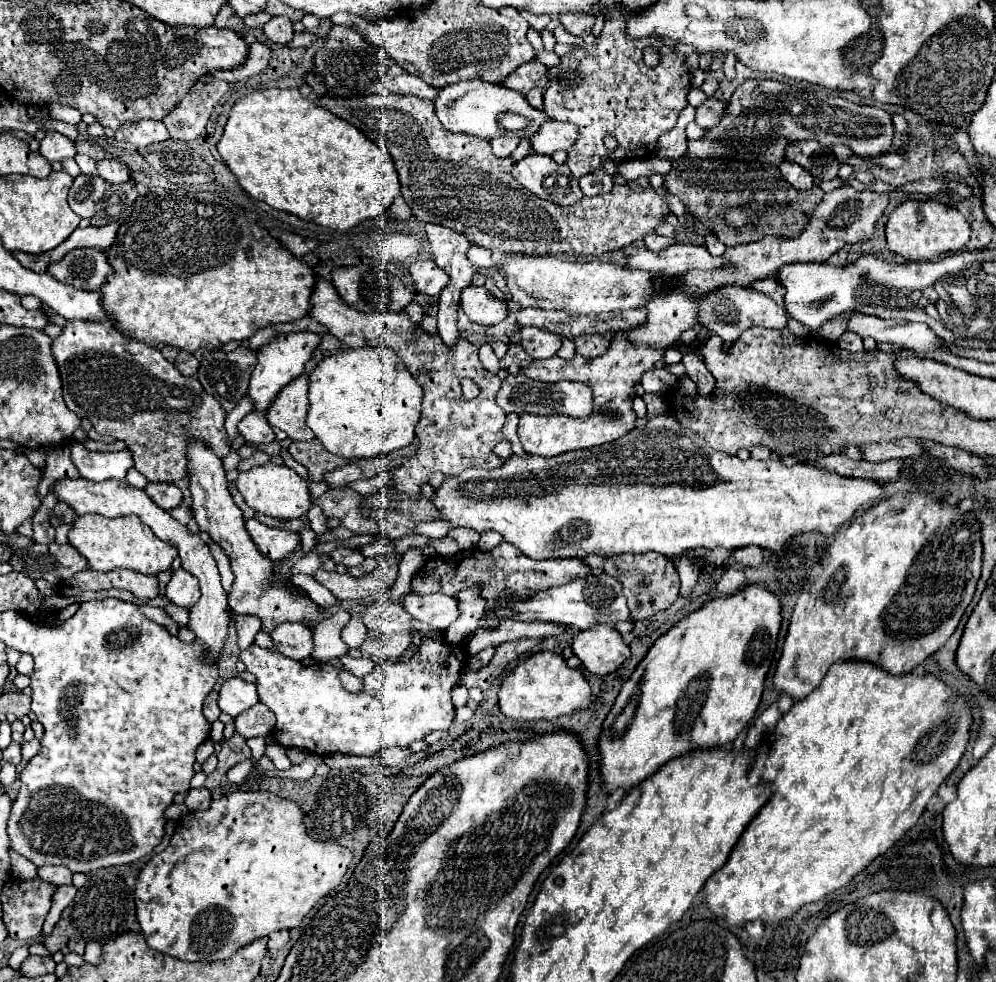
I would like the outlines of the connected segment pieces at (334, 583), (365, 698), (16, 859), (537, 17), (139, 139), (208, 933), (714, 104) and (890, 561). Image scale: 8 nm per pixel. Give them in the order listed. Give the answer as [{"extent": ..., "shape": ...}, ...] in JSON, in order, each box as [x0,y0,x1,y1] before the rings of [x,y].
[{"extent":[314,565,398,600],"shape":[[[379,565],[379,577],[374,574],[364,574],[360,578],[352,578],[348,574],[338,572],[314,572],[314,578],[326,586],[338,600],[366,600],[382,590],[390,588],[398,576],[398,565],[386,567]]]},{"extent":[240,636,462,756],"shape":[[[428,636],[422,638],[420,652],[414,654],[408,662],[388,662],[378,664],[376,670],[368,676],[382,676],[382,688],[370,688],[364,686],[366,692],[360,690],[360,694],[348,692],[340,680],[338,670],[330,664],[312,664],[306,666],[298,660],[286,658],[280,652],[260,648],[256,644],[250,644],[242,654],[240,660],[246,664],[246,670],[256,676],[256,688],[260,702],[266,704],[276,714],[276,730],[274,738],[282,746],[300,746],[308,752],[316,754],[354,754],[354,756],[374,756],[380,750],[388,746],[410,746],[414,740],[424,740],[430,732],[436,730],[448,730],[454,720],[454,706],[450,700],[450,692],[458,682],[460,670],[462,670],[462,654],[448,652],[452,650],[444,640],[430,640]]]},{"extent":[10,850,36,880],"shape":[[[10,850],[10,856],[12,856],[12,876],[16,880],[30,880],[30,878],[36,878],[36,866],[32,862],[28,862],[26,858],[18,856],[16,852]]]},{"extent":[520,12,550,30],"shape":[[[520,12],[522,14],[522,18],[532,26],[532,28],[536,28],[536,30],[544,30],[546,26],[548,26],[548,22],[550,22],[550,16],[546,16],[546,14],[530,14],[530,12]]]},{"extent":[114,120,168,146],"shape":[[[138,120],[122,124],[116,130],[114,138],[130,142],[134,146],[150,146],[154,142],[168,140],[168,130],[160,120]]]},{"extent":[134,790,352,962],"shape":[[[238,790],[214,798],[208,810],[182,816],[168,847],[154,854],[140,870],[134,886],[138,924],[146,936],[146,944],[156,952],[184,962],[224,960],[238,948],[274,930],[300,928],[304,916],[318,900],[342,882],[352,858],[352,850],[308,836],[296,802],[284,800],[268,790]]]},{"extent":[696,98,724,128],"shape":[[[708,98],[704,104],[700,104],[696,108],[696,124],[702,128],[710,128],[720,120],[720,114],[724,110],[724,102],[716,100],[716,98]]]},{"extent":[774,492,980,702],"shape":[[[896,492],[880,500],[880,504],[840,528],[832,536],[824,560],[814,566],[790,616],[782,656],[774,672],[774,690],[798,702],[820,686],[832,664],[842,660],[870,662],[894,676],[910,674],[956,630],[974,596],[980,566],[980,524],[974,514],[962,514],[956,506],[940,506],[928,494],[918,492]]]}]

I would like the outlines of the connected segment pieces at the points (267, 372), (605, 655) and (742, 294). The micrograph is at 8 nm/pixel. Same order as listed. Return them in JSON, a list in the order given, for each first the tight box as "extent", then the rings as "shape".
[{"extent":[248,332,320,412],"shape":[[[296,332],[296,334],[278,334],[276,340],[260,346],[258,352],[258,364],[252,372],[250,386],[248,386],[248,398],[254,402],[252,412],[262,412],[270,408],[270,404],[276,400],[278,392],[296,376],[304,372],[304,364],[310,360],[312,352],[316,350],[320,338],[314,332]]]},{"extent":[572,624,630,676],"shape":[[[598,624],[574,636],[572,652],[596,676],[614,672],[630,658],[630,648],[624,644],[620,632],[608,624]]]},{"extent":[698,286,788,340],"shape":[[[726,286],[720,288],[716,292],[712,292],[710,296],[706,296],[702,300],[702,308],[700,308],[700,316],[698,322],[712,328],[712,334],[718,334],[722,340],[736,340],[744,330],[752,328],[752,326],[762,326],[762,328],[772,328],[772,330],[782,330],[786,328],[788,322],[788,314],[784,310],[784,306],[776,304],[770,296],[760,294],[752,288],[738,288],[738,286]]]}]

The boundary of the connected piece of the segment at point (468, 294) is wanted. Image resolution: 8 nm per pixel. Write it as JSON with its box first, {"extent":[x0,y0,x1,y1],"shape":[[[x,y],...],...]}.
{"extent":[460,284,508,326],"shape":[[[476,284],[464,288],[464,292],[460,294],[460,306],[472,322],[482,326],[494,326],[508,316],[508,306],[484,286]]]}

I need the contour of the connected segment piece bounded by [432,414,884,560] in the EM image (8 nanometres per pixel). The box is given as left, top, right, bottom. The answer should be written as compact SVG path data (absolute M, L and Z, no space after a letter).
M662 414L612 444L566 452L554 458L510 456L502 468L464 470L458 476L444 478L432 502L440 508L442 520L448 520L452 526L468 526L476 532L496 530L528 558L546 560L584 558L588 554L638 554L650 550L670 556L696 548L712 550L722 546L736 550L750 544L776 552L798 534L834 534L860 506L882 498L882 490L884 486L880 482L846 478L804 462L788 464L784 458L750 458L744 462L708 448L696 432L682 428L674 416Z

